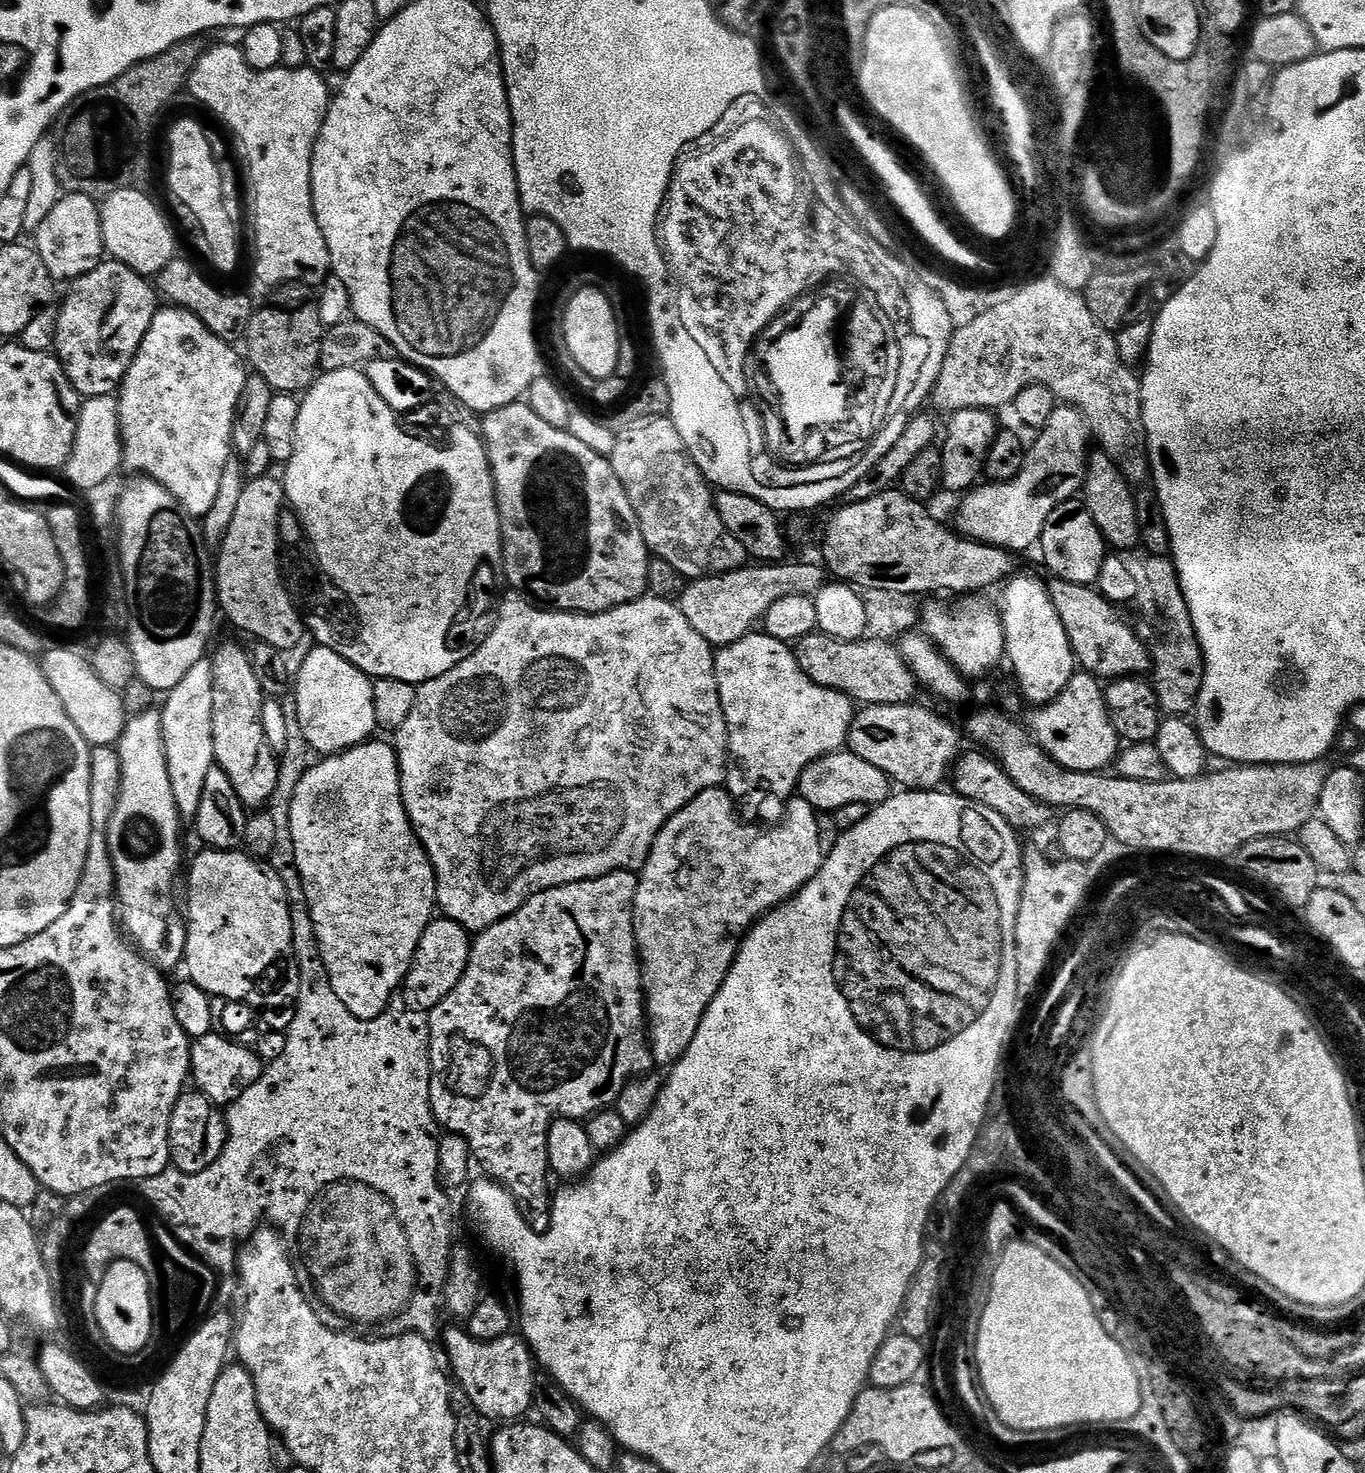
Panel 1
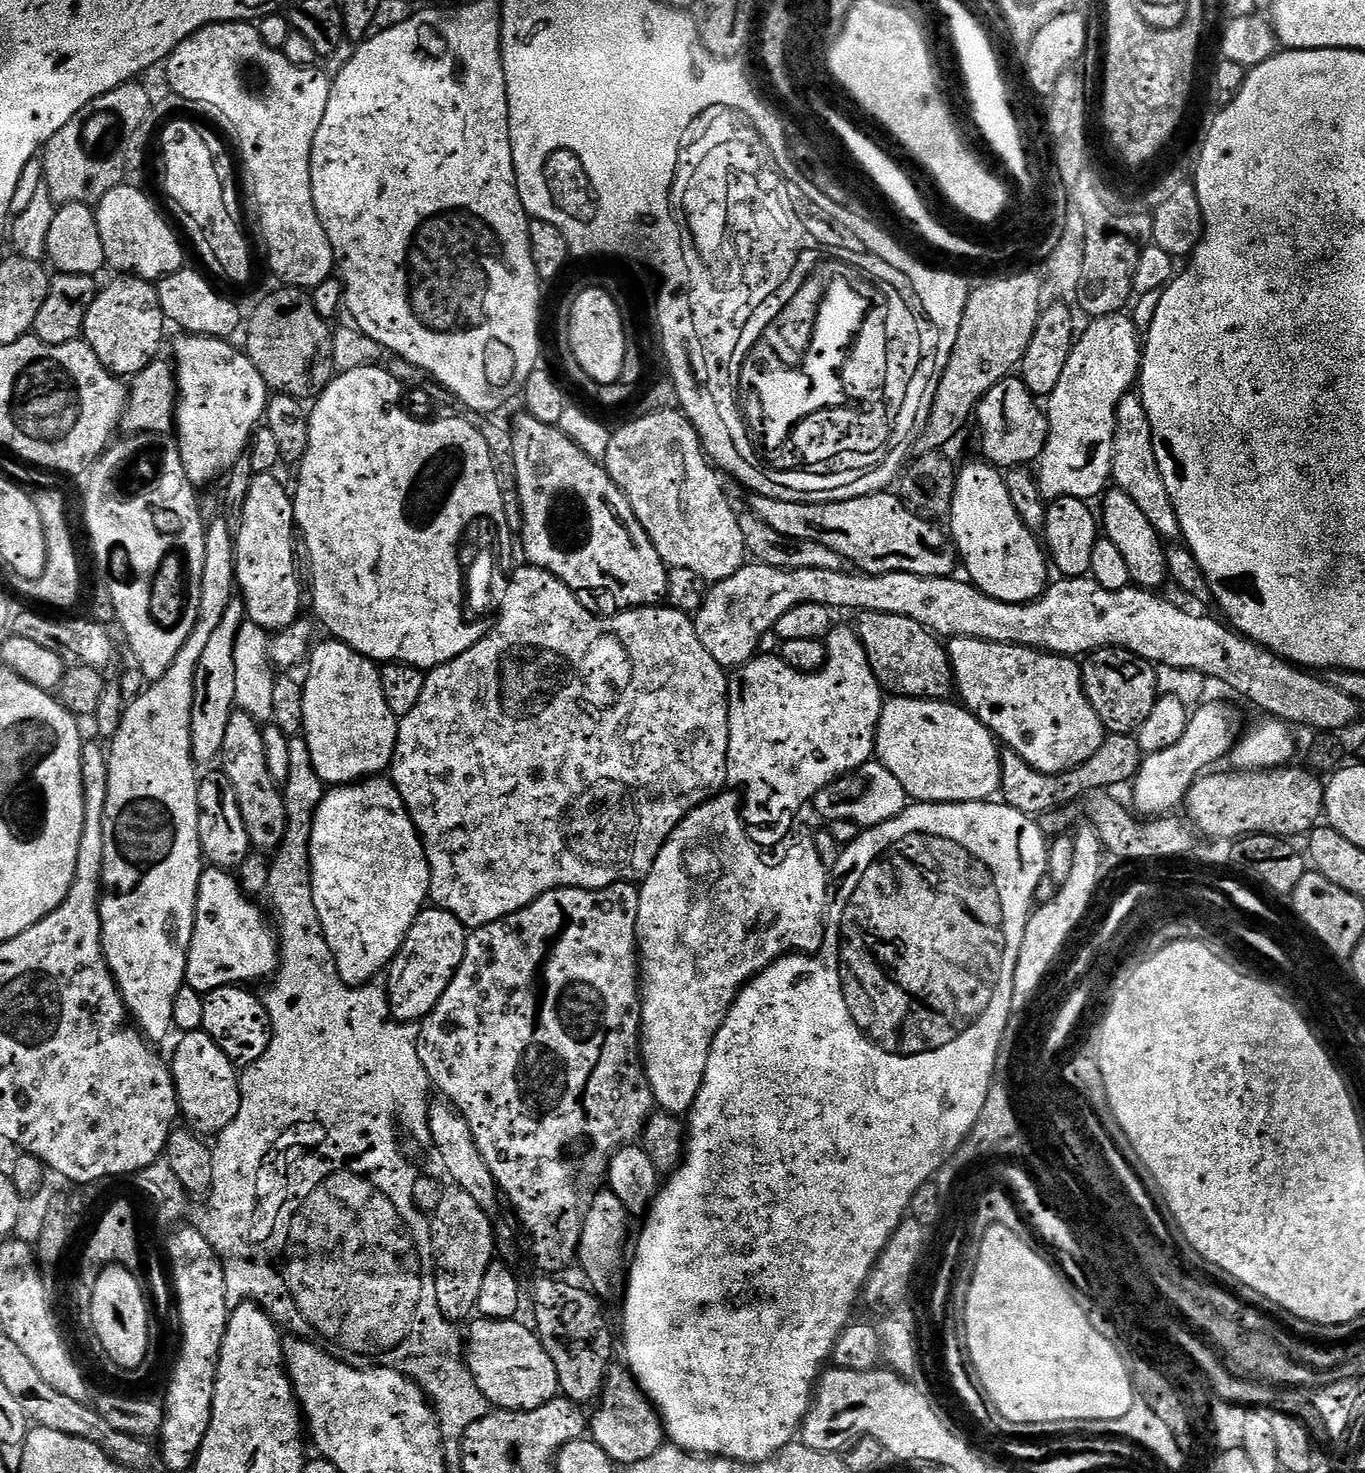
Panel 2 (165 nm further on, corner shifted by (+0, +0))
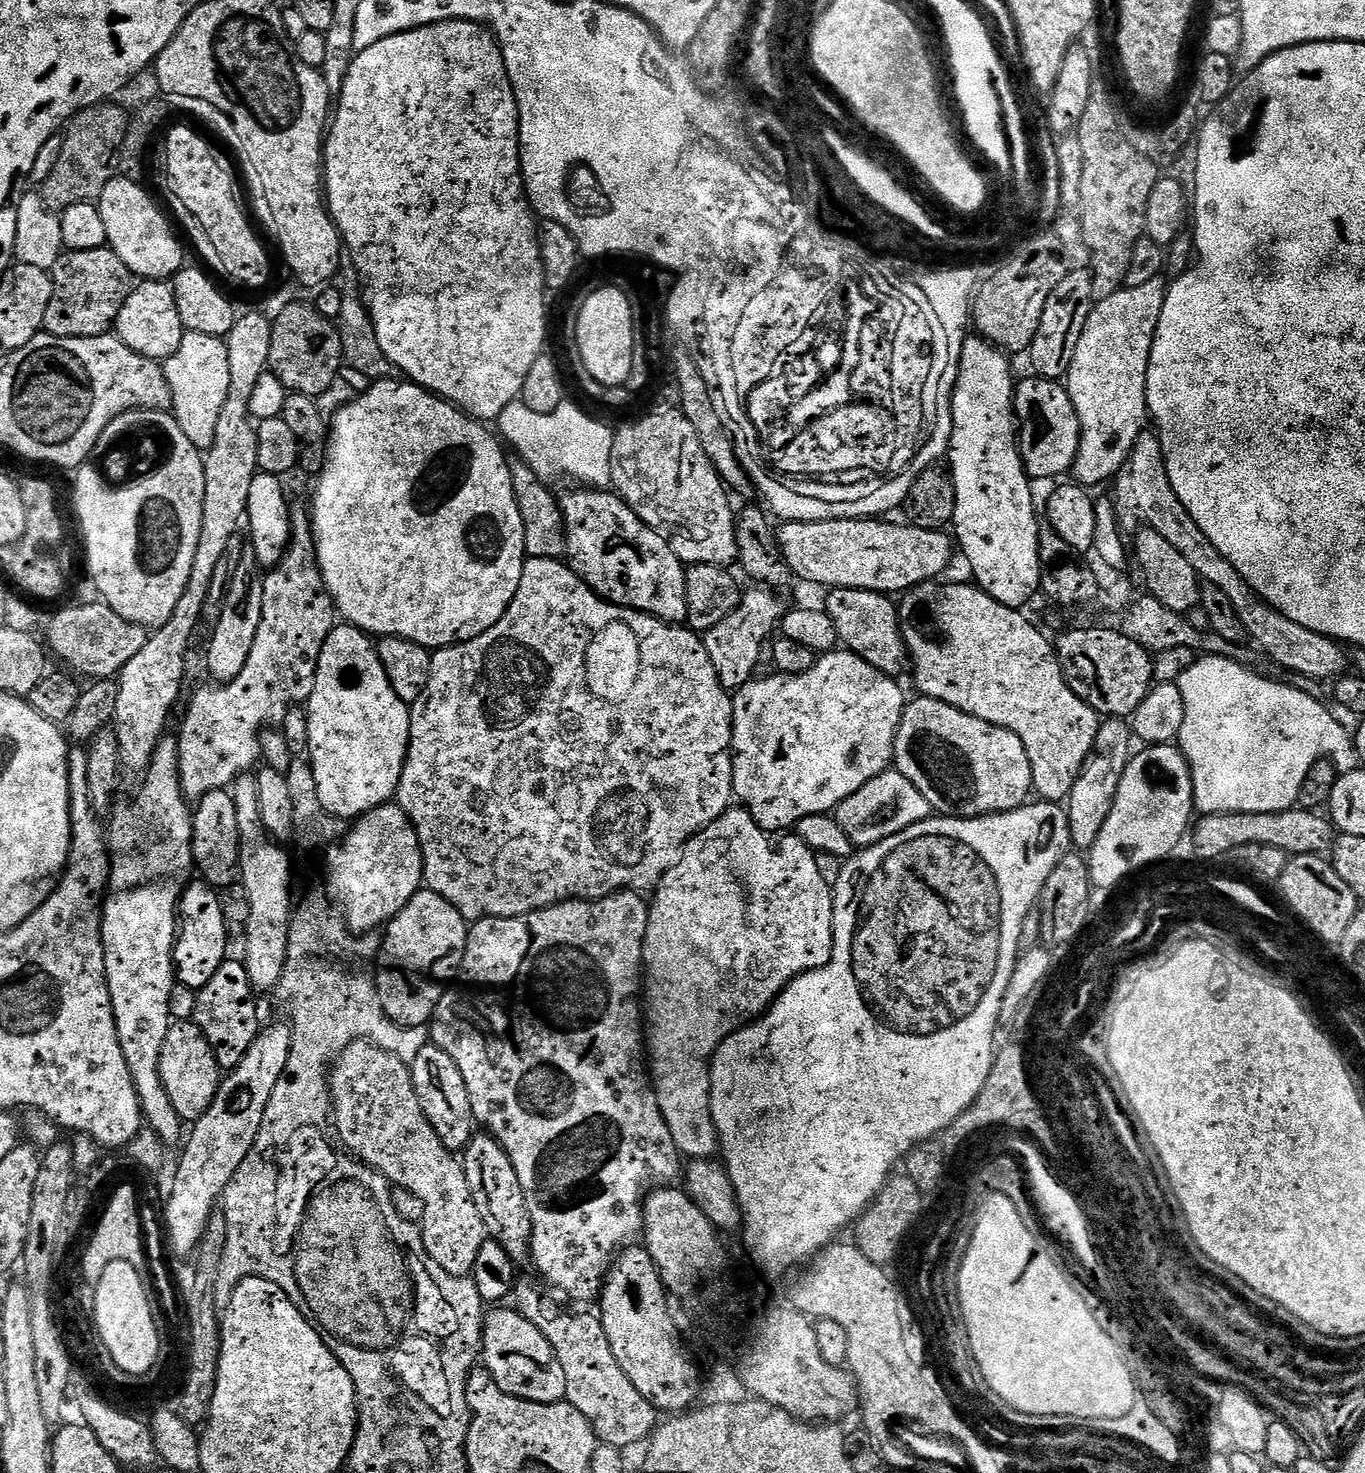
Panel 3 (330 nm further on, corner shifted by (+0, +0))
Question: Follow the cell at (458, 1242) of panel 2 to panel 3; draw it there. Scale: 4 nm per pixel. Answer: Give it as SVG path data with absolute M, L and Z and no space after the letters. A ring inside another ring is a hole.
M354 1040L331 1065L328 1087L334 1120L336 1116L336 1132L341 1142L349 1148L345 1149L361 1164L381 1172L390 1184L412 1192L423 1201L425 1218L419 1222L419 1226L425 1241L433 1245L452 1244L438 1252L443 1268L453 1274L464 1274L471 1270L476 1261L476 1251L486 1239L482 1217L478 1215L478 1206L474 1206L474 1198L470 1198L470 1185L466 1181L463 1163L442 1144L419 1106L418 1095L412 1085L411 1067L394 1053L382 1050L369 1040ZM456 1244L468 1244L468 1249L459 1248Z

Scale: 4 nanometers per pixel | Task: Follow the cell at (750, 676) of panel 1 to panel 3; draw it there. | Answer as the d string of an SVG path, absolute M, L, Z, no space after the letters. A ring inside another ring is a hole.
M833 650L821 655L816 665L806 670L806 674L771 675L765 680L759 680L759 678L749 680L747 684L735 689L732 696L732 790L735 799L743 802L750 809L754 822L758 822L758 826L765 832L776 834L781 830L791 829L808 815L831 813L843 800L850 798L850 794L862 790L862 786L866 786L870 778L878 778L878 774L887 772L893 767L896 735L904 713L906 695L904 696L903 690L896 685L899 683L893 677L882 674L877 668L870 666L870 662L858 658L853 652L847 650Z

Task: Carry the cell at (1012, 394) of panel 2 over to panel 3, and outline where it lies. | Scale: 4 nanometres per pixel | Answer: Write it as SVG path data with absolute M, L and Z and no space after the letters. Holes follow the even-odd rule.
M1031 378L1015 385L1014 407L1021 417L1028 416L1028 448L1023 453L1024 468L1029 477L1036 480L1052 480L1055 476L1071 473L1072 463L1076 461L1078 446L1080 445L1080 423L1078 414L1074 410L1074 402L1070 398L1067 387L1058 380Z

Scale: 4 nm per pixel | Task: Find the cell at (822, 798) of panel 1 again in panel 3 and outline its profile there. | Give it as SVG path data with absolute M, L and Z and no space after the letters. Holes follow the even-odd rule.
M889 770L878 774L878 778L870 778L862 790L850 794L850 798L838 805L834 810L835 820L849 836L850 842L857 848L868 848L871 844L882 842L910 825L929 819L933 815L933 808L926 798L906 777L898 771Z

